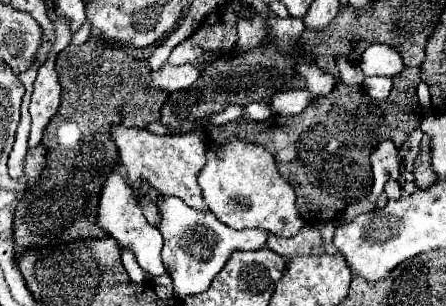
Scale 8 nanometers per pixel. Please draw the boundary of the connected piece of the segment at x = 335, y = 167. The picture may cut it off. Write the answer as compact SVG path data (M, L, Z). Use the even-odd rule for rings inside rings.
M406 67L394 77L394 87L384 101L368 97L362 85L336 85L332 93L320 97L316 105L310 105L300 115L280 117L274 115L262 123L250 123L244 119L230 121L228 125L208 127L208 137L216 145L224 145L232 139L244 139L248 143L272 151L276 167L282 179L286 179L296 191L296 207L308 225L320 225L332 221L344 213L352 203L368 199L372 189L370 153L380 141L394 141L398 147L420 123L416 109L416 87L420 83L420 69Z

